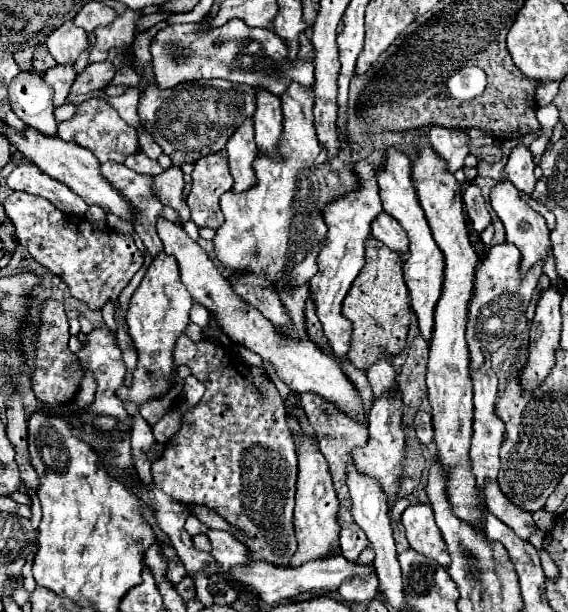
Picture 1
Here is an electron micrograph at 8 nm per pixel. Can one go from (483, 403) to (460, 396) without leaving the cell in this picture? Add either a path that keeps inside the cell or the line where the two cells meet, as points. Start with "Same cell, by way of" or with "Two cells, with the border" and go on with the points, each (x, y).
Two cells, with the border (470, 368), (469, 372), (473, 383), (474, 410), (473, 437), (471, 440), (469, 454), (472, 464), (472, 471), (474, 477), (476, 478), (476, 483)

